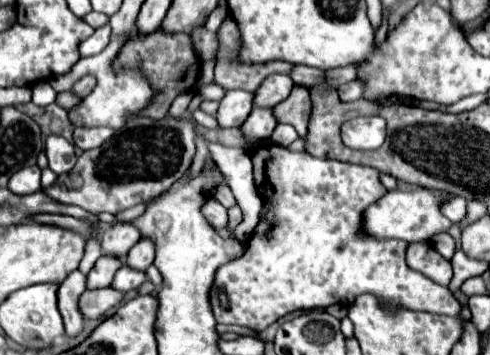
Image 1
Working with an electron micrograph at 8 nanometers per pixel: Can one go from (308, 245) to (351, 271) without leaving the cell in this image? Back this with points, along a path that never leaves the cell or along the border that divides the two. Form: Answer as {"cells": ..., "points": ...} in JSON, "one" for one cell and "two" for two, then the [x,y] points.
{"cells":"one","points":[[349,268]]}

